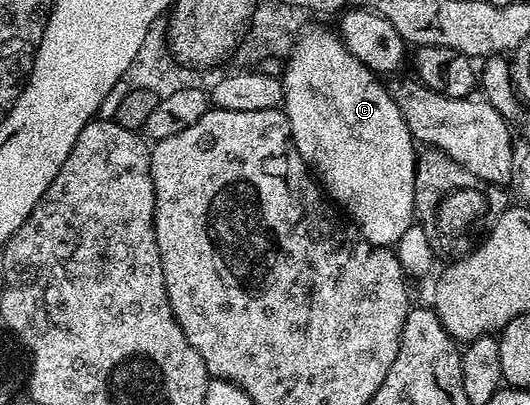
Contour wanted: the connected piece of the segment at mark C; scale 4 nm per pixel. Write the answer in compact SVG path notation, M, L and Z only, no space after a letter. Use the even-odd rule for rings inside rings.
M334 28L307 29L300 37L298 34L286 54L286 61L287 66L281 72L281 108L289 119L293 143L301 159L317 178L326 196L351 216L362 240L368 241L370 245L395 247L416 220L417 142L411 136L401 111L397 111L397 103L393 103L386 84L349 52Z

